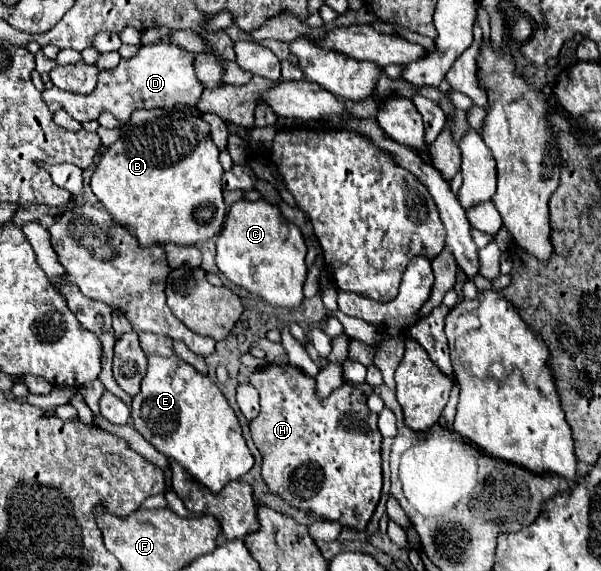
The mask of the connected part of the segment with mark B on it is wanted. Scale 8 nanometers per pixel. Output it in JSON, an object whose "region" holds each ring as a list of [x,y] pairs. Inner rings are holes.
{"region":[[[188,106],[136,110],[128,124],[120,128],[120,138],[100,156],[90,180],[90,188],[112,218],[136,234],[142,246],[168,242],[190,246],[206,242],[222,230],[226,206],[222,200],[220,182],[224,170],[218,156],[220,150],[210,138],[210,126]]]}

